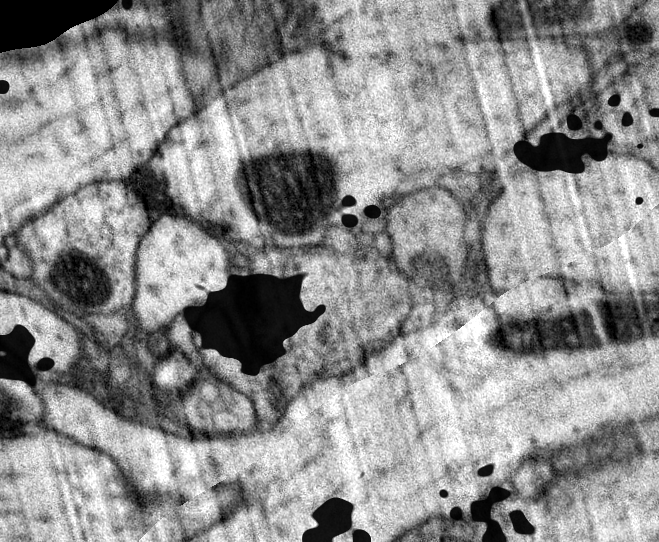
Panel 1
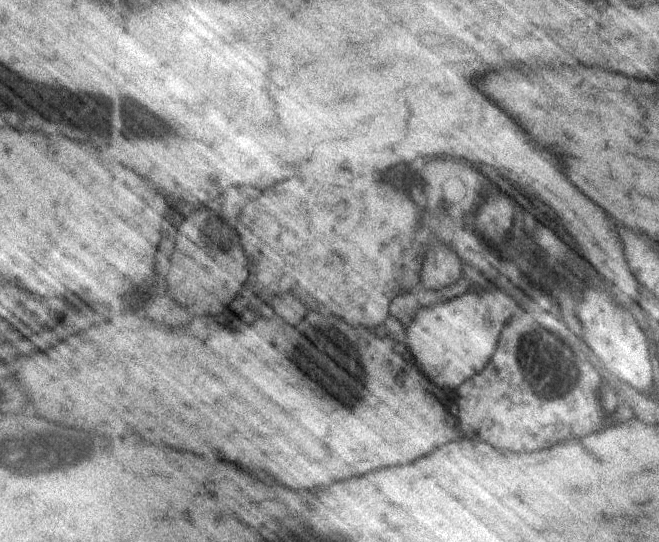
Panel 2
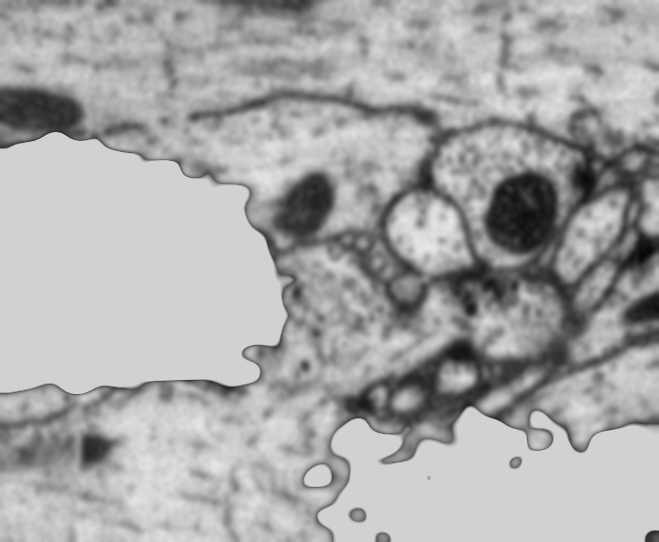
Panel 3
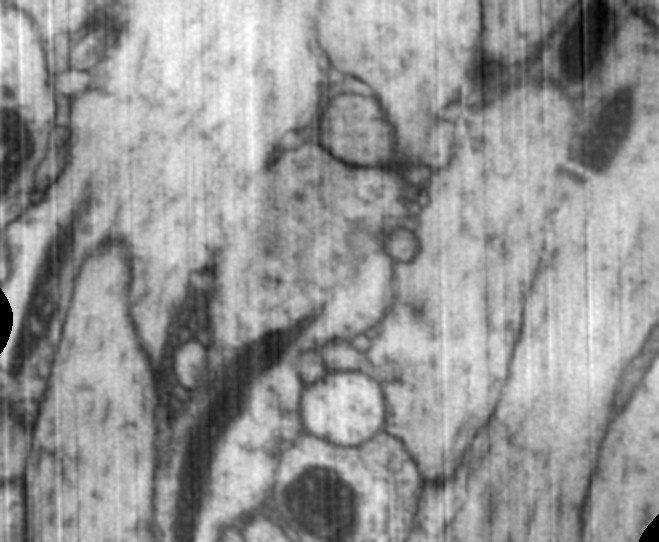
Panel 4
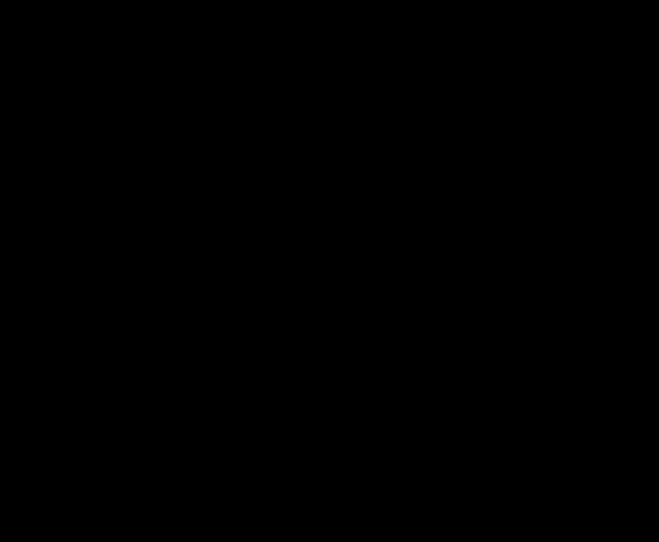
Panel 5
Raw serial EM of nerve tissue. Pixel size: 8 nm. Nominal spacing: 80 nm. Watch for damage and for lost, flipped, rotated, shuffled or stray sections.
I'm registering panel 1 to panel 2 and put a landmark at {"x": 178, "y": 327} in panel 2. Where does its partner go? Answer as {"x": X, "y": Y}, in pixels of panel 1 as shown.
{"x": 436, "y": 175}

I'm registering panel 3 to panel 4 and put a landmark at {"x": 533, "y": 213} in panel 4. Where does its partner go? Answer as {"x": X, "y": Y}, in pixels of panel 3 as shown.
{"x": 148, "y": 143}

